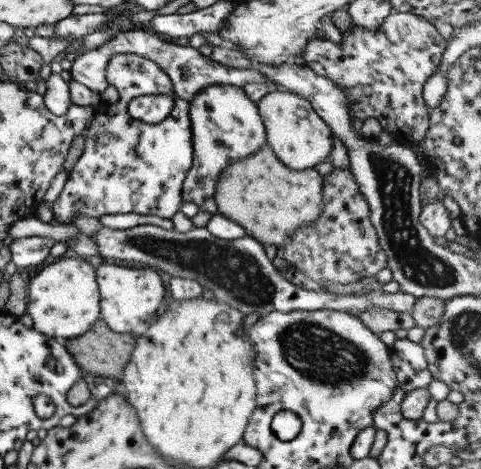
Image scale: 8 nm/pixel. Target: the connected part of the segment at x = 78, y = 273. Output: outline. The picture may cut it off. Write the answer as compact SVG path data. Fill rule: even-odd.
M74 258L49 263L30 277L26 313L31 317L32 328L47 338L60 341L86 333L99 317L99 293L95 278L93 266Z

